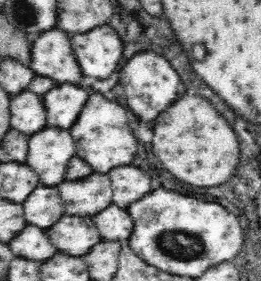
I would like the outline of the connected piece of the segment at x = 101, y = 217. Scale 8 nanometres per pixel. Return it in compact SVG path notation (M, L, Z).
M111 203L91 217L105 241L123 241L133 233L133 220L125 208Z

